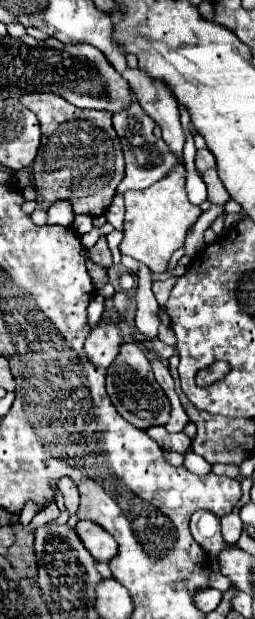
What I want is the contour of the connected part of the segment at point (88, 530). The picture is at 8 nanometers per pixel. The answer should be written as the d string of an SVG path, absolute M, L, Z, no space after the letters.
M80 520L76 526L76 534L80 534L80 540L84 542L84 546L94 556L96 562L110 562L118 552L114 536L110 536L104 528L96 526L94 522Z

